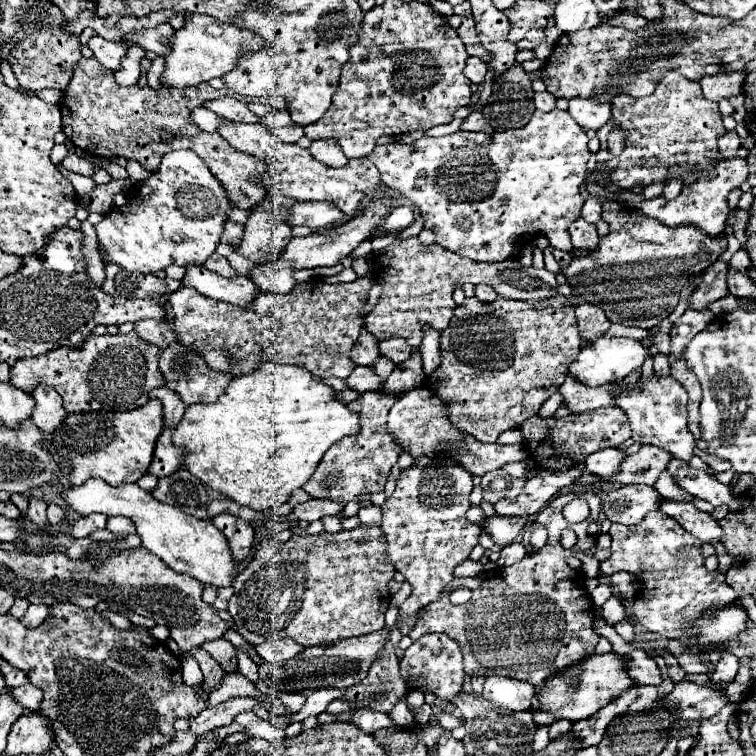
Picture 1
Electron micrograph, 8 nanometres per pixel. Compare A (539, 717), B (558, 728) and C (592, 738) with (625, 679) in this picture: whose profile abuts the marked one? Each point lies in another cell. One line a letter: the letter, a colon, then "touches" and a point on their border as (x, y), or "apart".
A: touches (543, 709)
B: touches (566, 719)
C: touches (605, 706)

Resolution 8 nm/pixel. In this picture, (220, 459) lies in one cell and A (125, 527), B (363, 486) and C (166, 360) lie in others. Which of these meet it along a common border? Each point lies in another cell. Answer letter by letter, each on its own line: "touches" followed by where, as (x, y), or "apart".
A: apart
B: touches (337, 442)
C: touches (215, 400)

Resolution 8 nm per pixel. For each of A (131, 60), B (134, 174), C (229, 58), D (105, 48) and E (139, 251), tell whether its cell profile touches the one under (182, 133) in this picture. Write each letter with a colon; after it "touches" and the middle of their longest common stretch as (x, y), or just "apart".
A: touches (122, 85)
B: touches (140, 164)
C: touches (184, 86)
D: touches (102, 65)
E: touches (204, 164)

